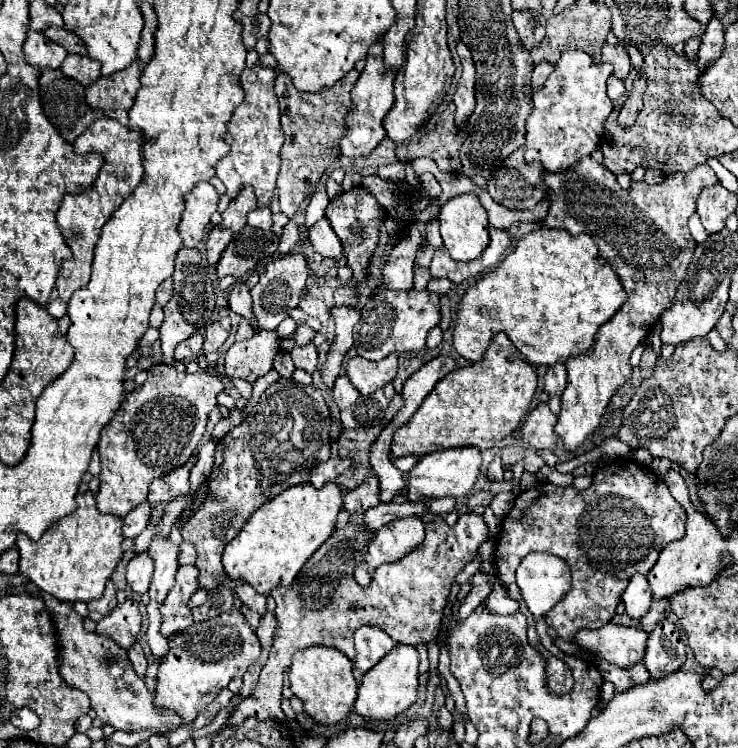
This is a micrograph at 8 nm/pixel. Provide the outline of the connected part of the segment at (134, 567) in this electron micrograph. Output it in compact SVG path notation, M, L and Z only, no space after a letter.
M148 551L136 553L130 559L126 569L128 569L126 579L128 579L128 585L130 585L132 593L136 593L136 595L146 593L148 585L150 585L150 579L152 579L152 573L154 573L154 563L152 563L152 557L148 555Z

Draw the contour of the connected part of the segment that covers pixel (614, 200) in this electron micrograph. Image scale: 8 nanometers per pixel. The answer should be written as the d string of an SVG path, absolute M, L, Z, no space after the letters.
M588 157L588 159L580 159L580 163L576 163L576 167L568 167L568 171L544 173L542 181L546 185L546 191L550 193L550 207L548 207L546 217L540 219L540 225L550 229L550 215L556 215L556 225L554 225L556 229L558 227L568 229L574 235L588 233L598 245L598 257L604 259L606 263L610 263L610 267L620 277L622 287L628 295L628 299L620 307L620 311L598 329L592 347L584 355L572 357L566 363L568 383L562 393L562 409L558 413L556 433L564 441L566 451L576 451L588 439L588 435L594 433L594 429L600 425L600 419L602 419L610 399L614 397L614 393L630 379L632 367L628 361L630 361L634 347L646 339L646 335L650 333L654 323L660 319L660 315L668 307L672 307L676 289L684 279L686 269L688 269L690 259L696 249L696 241L688 233L688 219L696 211L696 199L698 199L700 191L704 187L716 185L718 177L704 163L700 167L694 167L688 173L670 175L660 185L646 185L644 181L640 181L640 183L632 183L630 189L622 189L618 185L616 177L602 163L596 163L592 157Z

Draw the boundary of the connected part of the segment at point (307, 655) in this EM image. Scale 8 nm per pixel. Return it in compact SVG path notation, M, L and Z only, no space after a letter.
M310 647L296 651L288 671L292 693L304 703L304 711L322 725L334 725L342 721L354 705L358 685L352 675L352 661L334 647Z

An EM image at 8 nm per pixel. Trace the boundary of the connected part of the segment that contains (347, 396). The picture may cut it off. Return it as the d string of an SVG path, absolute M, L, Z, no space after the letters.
M340 375L334 383L334 401L336 401L338 409L346 409L346 407L354 405L358 401L358 397L360 397L360 393L350 383L350 379L346 375Z

